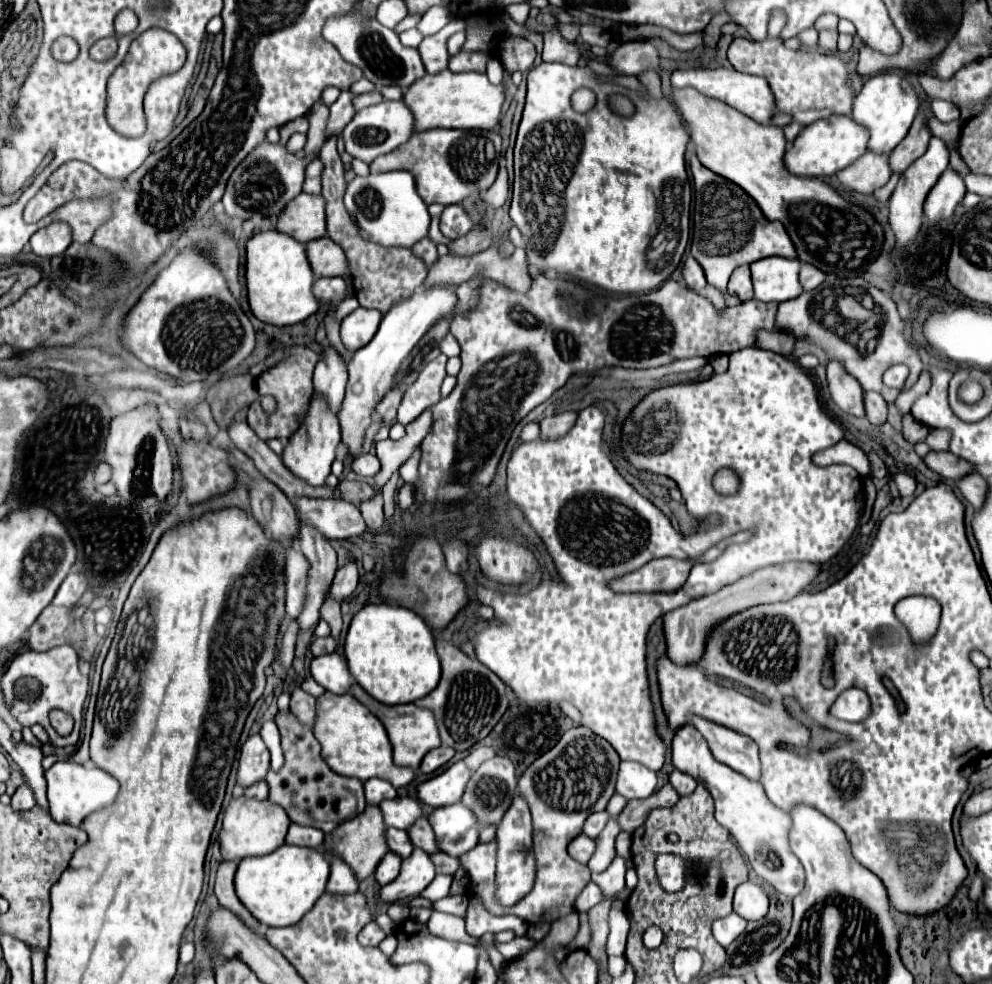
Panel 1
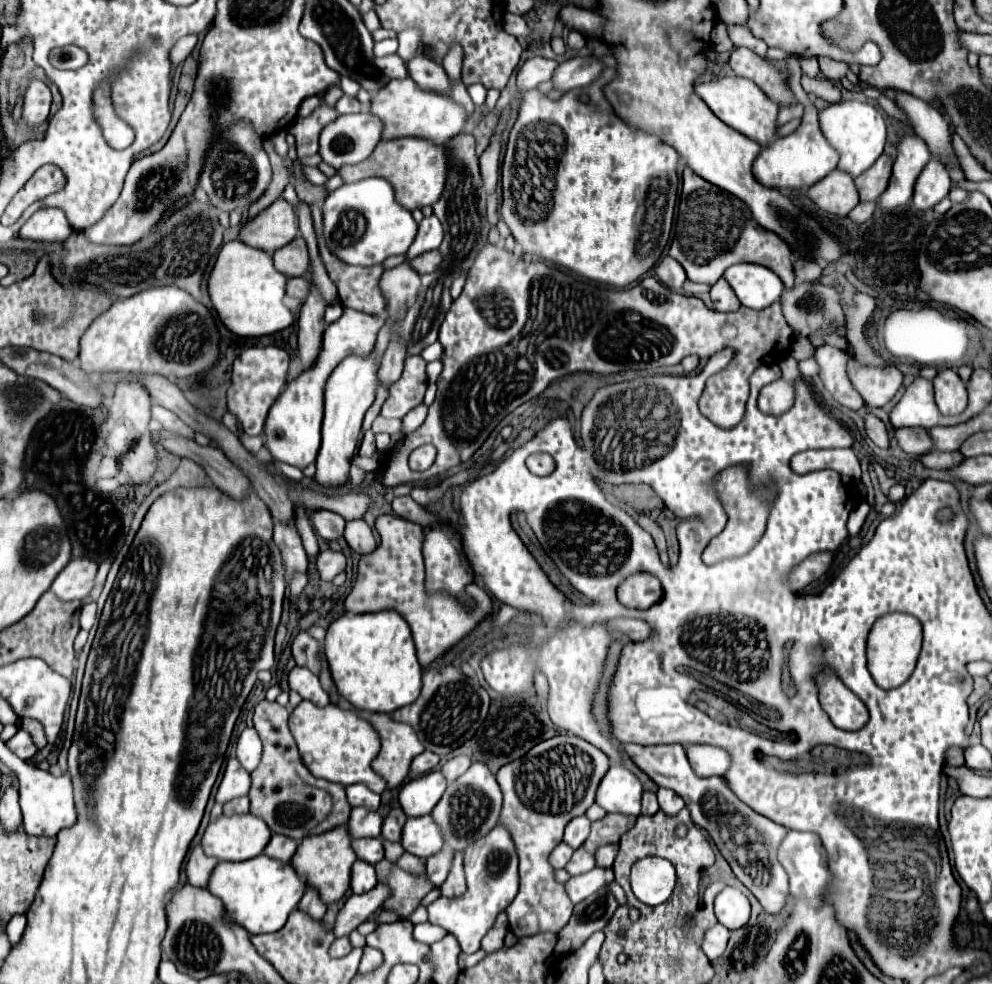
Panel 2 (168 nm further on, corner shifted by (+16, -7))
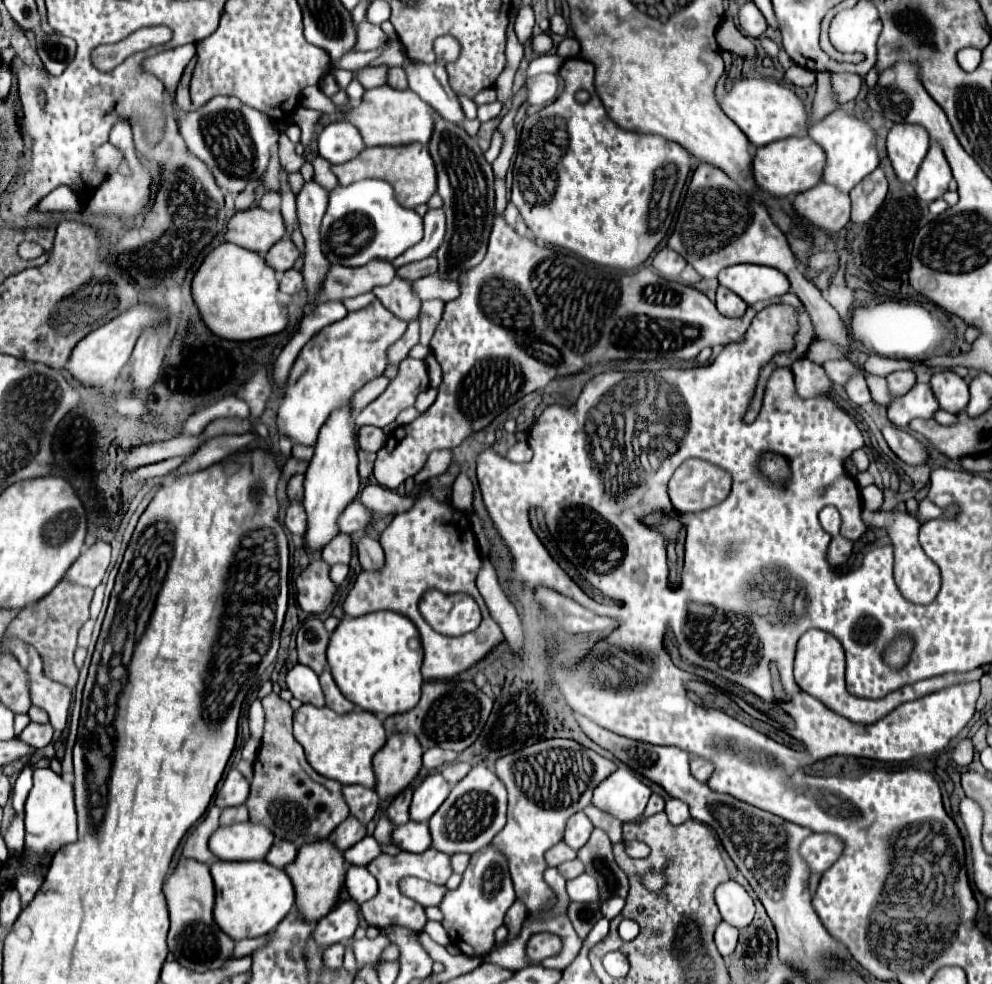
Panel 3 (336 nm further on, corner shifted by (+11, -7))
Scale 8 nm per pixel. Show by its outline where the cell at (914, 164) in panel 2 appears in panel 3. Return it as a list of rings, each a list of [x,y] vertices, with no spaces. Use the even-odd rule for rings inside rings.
[[[895,124],[887,134],[887,154],[901,182],[913,182],[927,150],[929,134],[923,126]]]

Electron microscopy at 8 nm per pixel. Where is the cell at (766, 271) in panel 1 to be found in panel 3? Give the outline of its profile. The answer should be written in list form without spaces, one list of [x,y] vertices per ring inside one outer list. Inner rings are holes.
[[[735,264],[719,272],[719,284],[733,290],[749,306],[789,292],[789,280],[777,268],[757,264]]]

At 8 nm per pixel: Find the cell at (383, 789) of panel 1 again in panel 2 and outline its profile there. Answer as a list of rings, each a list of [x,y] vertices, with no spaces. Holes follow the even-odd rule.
[[[364,784],[346,786],[346,794],[348,794],[350,806],[366,806],[370,810],[378,810],[378,806],[380,806],[380,796],[374,794],[372,790],[368,790]]]

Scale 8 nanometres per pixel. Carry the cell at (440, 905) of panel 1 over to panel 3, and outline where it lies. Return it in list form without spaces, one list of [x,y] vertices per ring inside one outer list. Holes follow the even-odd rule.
[[[491,846],[473,854],[459,888],[447,892],[443,902],[439,904],[439,910],[445,916],[443,928],[447,930],[451,944],[457,946],[465,956],[485,956],[495,944],[493,934],[503,924],[505,912],[513,902],[515,890],[505,856],[501,852],[495,852]]]

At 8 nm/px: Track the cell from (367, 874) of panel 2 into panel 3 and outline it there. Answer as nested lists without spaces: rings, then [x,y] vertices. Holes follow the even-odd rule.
[[[349,866],[347,878],[345,878],[345,888],[357,904],[363,904],[371,900],[377,894],[377,880],[371,876],[367,868],[361,866]]]

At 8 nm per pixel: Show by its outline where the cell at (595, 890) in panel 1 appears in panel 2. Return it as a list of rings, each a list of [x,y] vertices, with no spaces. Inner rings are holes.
[[[593,868],[590,872],[573,876],[566,882],[566,892],[574,904],[582,902],[588,896],[614,881],[612,869]]]

